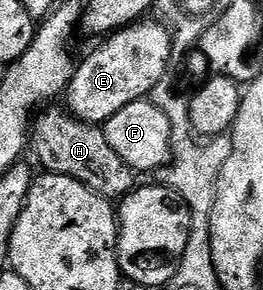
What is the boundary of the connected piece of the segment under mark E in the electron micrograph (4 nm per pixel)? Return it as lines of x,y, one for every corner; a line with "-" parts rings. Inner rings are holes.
144,18
110,33
106,39
96,44
99,45
84,60
78,61
75,72
71,75
71,82
67,85
65,101
67,100
66,107
71,115
85,121
86,124
102,126
109,118
113,118
113,114
117,114
117,110
125,110
125,106
133,102
148,99
153,86
168,79
167,67
170,66
171,60
173,61
173,36
158,19

